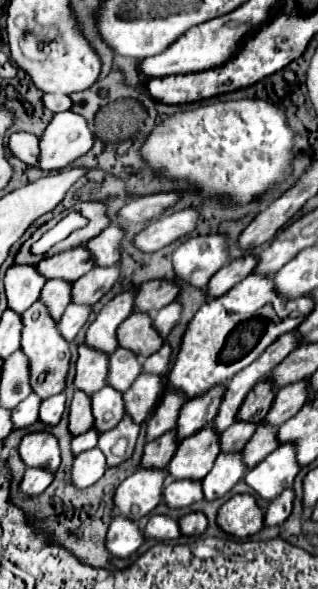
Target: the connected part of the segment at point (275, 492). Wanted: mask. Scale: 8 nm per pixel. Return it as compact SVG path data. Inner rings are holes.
M281 444L273 454L269 454L259 466L247 472L243 478L247 486L251 486L263 500L275 500L283 490L291 488L293 478L299 472L299 464L295 460L293 444Z

